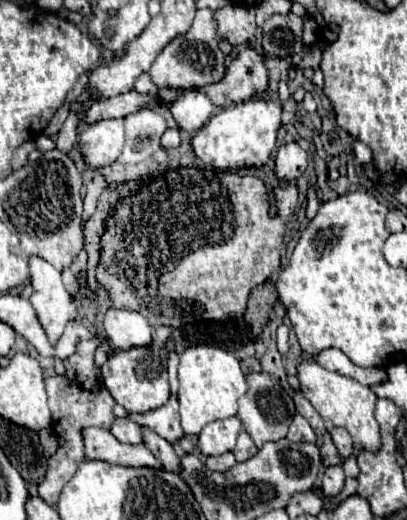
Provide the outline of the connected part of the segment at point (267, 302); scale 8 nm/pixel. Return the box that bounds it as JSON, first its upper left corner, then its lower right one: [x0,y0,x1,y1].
[246,281,278,337]

